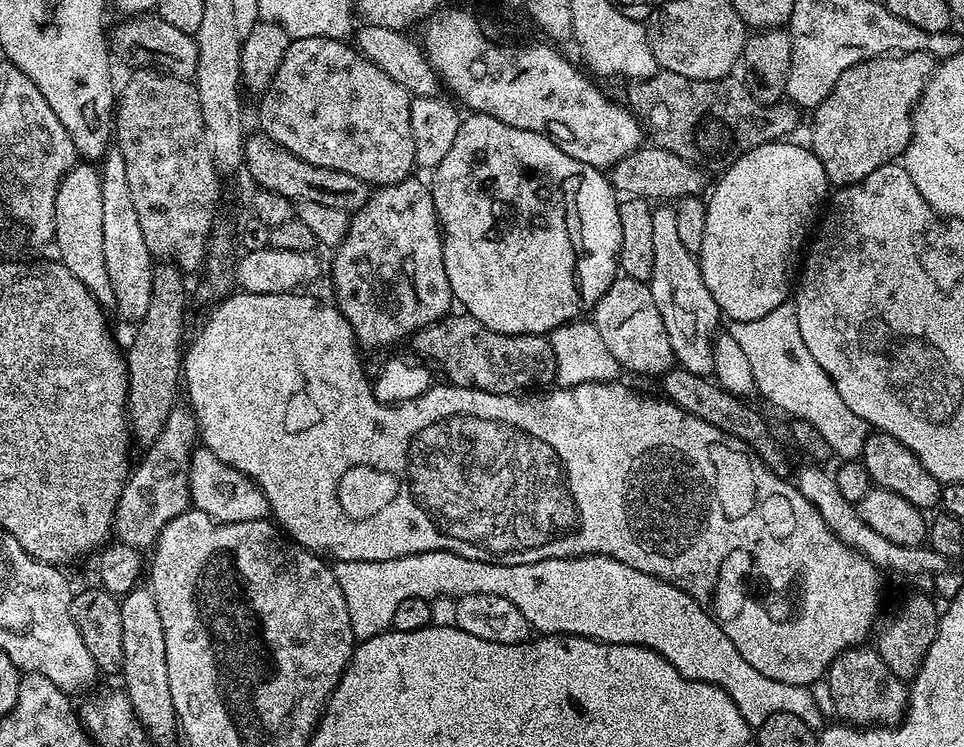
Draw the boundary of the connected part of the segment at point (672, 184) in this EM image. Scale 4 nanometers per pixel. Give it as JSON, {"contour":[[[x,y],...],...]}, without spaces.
{"contour":[[[641,146],[626,154],[626,158],[611,168],[610,179],[617,193],[625,197],[640,196],[649,202],[675,202],[684,196],[703,197],[710,184],[709,173],[703,168],[678,158],[678,154],[670,154],[670,150],[655,146]]]}

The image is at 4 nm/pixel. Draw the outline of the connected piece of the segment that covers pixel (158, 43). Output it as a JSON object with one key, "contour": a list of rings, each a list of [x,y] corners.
{"contour":[[[141,14],[125,19],[110,32],[110,48],[117,61],[125,60],[132,66],[155,66],[159,71],[176,76],[179,80],[192,80],[198,66],[198,46],[195,35],[170,26],[158,14]]]}

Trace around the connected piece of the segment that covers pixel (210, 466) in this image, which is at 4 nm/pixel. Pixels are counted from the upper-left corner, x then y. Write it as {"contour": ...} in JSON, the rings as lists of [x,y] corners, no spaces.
{"contour":[[[203,446],[192,450],[192,461],[188,467],[188,499],[195,511],[205,512],[210,518],[224,524],[268,520],[270,516],[266,494],[262,494],[259,486],[246,474],[239,472],[234,465],[222,462],[218,454]]]}

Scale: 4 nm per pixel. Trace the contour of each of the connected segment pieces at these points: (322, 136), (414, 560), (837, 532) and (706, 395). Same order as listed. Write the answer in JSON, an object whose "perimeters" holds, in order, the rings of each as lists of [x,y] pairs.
{"perimeters":[[[[328,37],[293,39],[274,78],[268,83],[268,89],[259,97],[258,128],[278,142],[278,146],[314,166],[354,174],[354,178],[362,178],[370,186],[397,184],[409,179],[416,168],[414,133],[410,130],[413,99],[405,88],[390,78],[390,74],[378,70],[378,66],[351,43]]],[[[419,552],[413,556],[403,556],[393,560],[378,562],[346,562],[337,560],[334,571],[338,578],[338,586],[342,586],[342,594],[346,598],[346,610],[350,610],[350,626],[357,641],[369,640],[379,632],[387,632],[392,628],[394,610],[398,610],[398,602],[407,596],[417,596],[423,600],[432,596],[452,596],[459,598],[470,594],[498,594],[502,598],[510,598],[522,614],[526,614],[526,622],[540,634],[554,636],[585,636],[591,640],[601,640],[604,644],[643,644],[644,647],[662,654],[674,670],[678,670],[688,680],[697,680],[718,686],[730,694],[734,706],[746,718],[752,729],[760,727],[770,714],[785,712],[794,714],[806,722],[814,730],[825,727],[826,721],[820,713],[820,704],[811,696],[809,689],[803,684],[787,684],[774,682],[774,678],[766,678],[766,674],[758,674],[738,650],[734,650],[734,642],[726,638],[726,634],[718,626],[708,609],[701,606],[690,594],[686,594],[678,586],[668,584],[656,576],[646,574],[642,570],[634,570],[634,566],[626,566],[609,556],[593,554],[591,556],[571,556],[570,558],[550,558],[542,562],[529,564],[491,564],[481,560],[462,558],[453,552]]],[[[808,466],[797,476],[794,476],[796,488],[818,510],[822,516],[822,522],[830,526],[833,534],[846,546],[850,546],[858,554],[862,554],[873,566],[883,570],[885,573],[897,572],[900,576],[920,576],[923,572],[940,572],[946,567],[946,561],[942,554],[938,554],[933,548],[927,546],[902,546],[898,542],[890,542],[890,538],[876,533],[871,526],[866,526],[858,514],[856,505],[846,502],[842,493],[838,491],[838,482],[831,471],[823,472],[823,467]]],[[[674,366],[662,377],[664,383],[663,395],[684,412],[689,412],[694,418],[702,418],[702,422],[710,422],[710,426],[718,426],[726,434],[746,442],[746,446],[777,476],[787,477],[788,456],[780,449],[778,441],[772,437],[768,424],[751,408],[751,403],[741,397],[730,394],[725,388],[713,382],[709,377],[690,374],[690,370]]]]}

